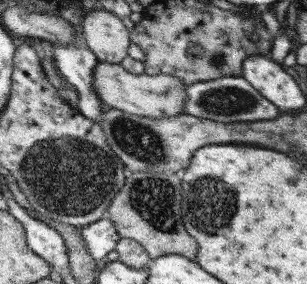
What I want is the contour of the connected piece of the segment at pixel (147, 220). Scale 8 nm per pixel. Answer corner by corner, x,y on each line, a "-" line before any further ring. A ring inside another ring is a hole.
156,171
134,172
127,180
125,188
115,198
114,204
108,209
107,216
116,222
122,239
138,240
140,244
146,247
153,260
171,254
184,255
198,260
200,244
194,236
190,236
185,218
182,216
182,206
184,206
182,182
184,182
184,176
182,176
182,172
178,174
169,173
170,176
166,182
164,174
-
166,188
168,188
168,196
166,196

